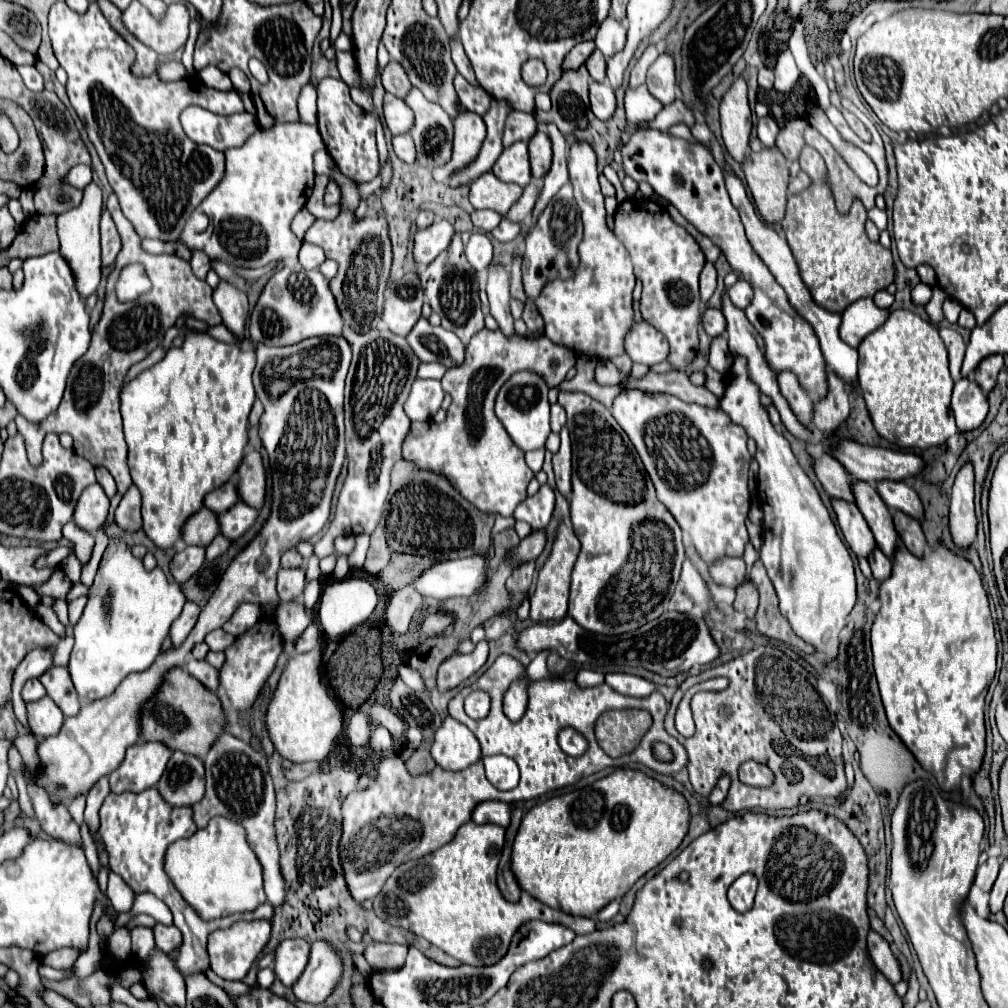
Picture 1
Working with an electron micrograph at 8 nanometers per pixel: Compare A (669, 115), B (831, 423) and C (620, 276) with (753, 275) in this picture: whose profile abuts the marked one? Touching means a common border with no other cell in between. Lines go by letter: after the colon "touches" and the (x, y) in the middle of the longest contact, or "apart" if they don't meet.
A: touches (656, 129)
B: touches (826, 387)
C: apart

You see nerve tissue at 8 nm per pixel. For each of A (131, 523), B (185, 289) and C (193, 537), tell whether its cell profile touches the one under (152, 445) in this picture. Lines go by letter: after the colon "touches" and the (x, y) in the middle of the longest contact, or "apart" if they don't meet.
A: touches (140, 504)
B: touches (124, 437)
C: touches (187, 520)

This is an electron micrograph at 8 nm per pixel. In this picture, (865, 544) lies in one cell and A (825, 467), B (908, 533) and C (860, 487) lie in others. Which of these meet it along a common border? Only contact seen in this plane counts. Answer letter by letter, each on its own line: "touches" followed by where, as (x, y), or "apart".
A: touches (843, 499)
B: apart
C: touches (866, 522)

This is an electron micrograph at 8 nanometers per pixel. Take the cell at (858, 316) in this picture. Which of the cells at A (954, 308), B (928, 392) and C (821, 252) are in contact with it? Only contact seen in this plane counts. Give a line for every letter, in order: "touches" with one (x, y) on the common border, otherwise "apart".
A: apart
B: touches (875, 329)
C: touches (855, 302)

